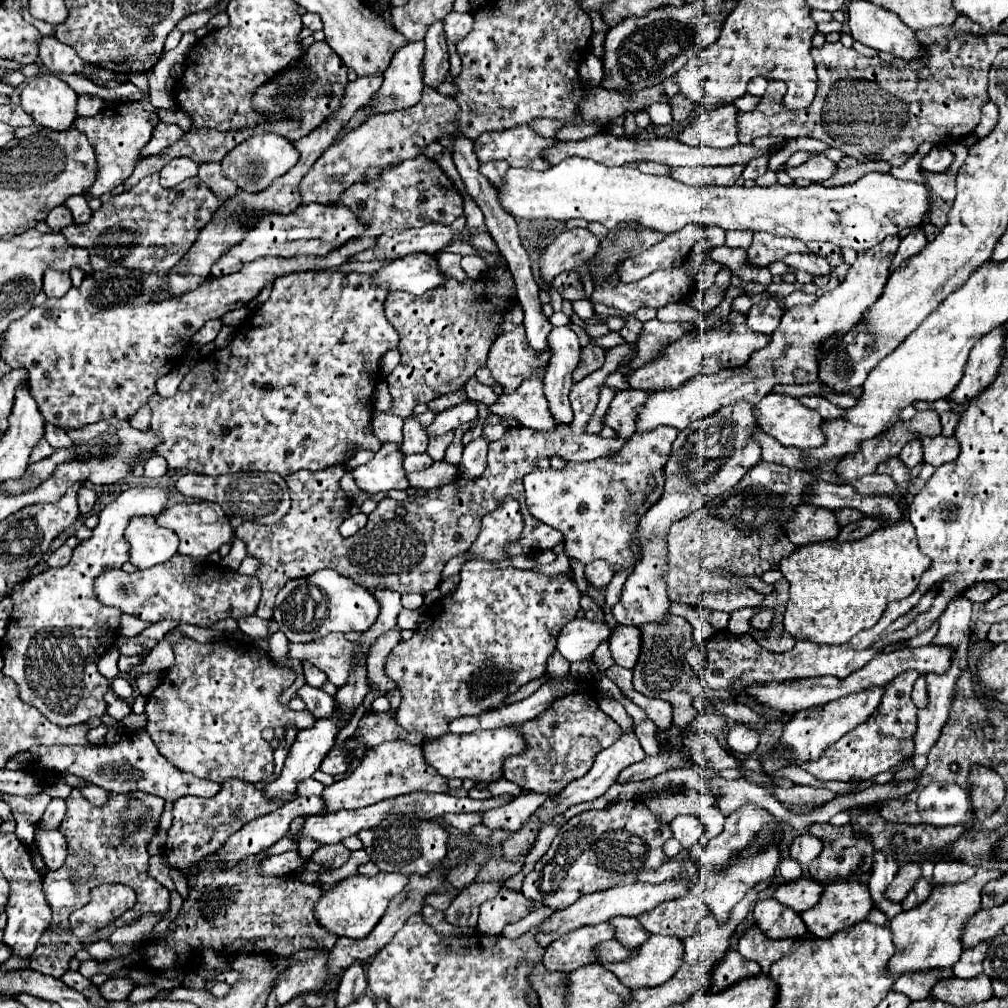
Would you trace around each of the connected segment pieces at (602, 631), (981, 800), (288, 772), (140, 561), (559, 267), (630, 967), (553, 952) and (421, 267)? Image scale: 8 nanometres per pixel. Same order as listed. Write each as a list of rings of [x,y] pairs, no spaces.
[[[574,618],[574,622],[568,622],[562,628],[556,650],[568,662],[588,660],[592,652],[598,648],[598,644],[610,638],[610,634],[612,630],[608,628],[606,622],[590,622],[586,618]]]
[[[972,766],[968,772],[970,780],[970,796],[974,804],[974,818],[986,820],[992,812],[996,812],[1004,798],[1006,786],[998,772],[988,766]]]
[[[336,706],[336,714],[334,718],[328,718],[328,720],[316,720],[314,728],[310,730],[300,730],[298,736],[296,736],[296,742],[292,744],[290,752],[288,752],[288,758],[284,762],[284,768],[280,772],[280,776],[276,780],[272,780],[262,792],[266,794],[268,800],[278,800],[278,802],[284,802],[288,796],[294,796],[296,794],[296,786],[310,778],[318,768],[320,768],[320,762],[324,760],[324,756],[330,752],[330,748],[334,746],[334,738],[338,734],[338,706]]]
[[[154,518],[130,522],[126,540],[130,542],[130,564],[140,570],[164,564],[178,552],[178,536],[168,528],[160,528]]]
[[[588,228],[564,230],[560,236],[556,236],[540,256],[540,266],[542,266],[540,284],[544,284],[544,288],[540,290],[540,302],[542,304],[550,302],[548,284],[552,282],[554,276],[565,271],[576,271],[582,276],[586,298],[590,300],[594,283],[584,262],[592,258],[598,252],[598,248],[600,240]]]
[[[652,934],[630,958],[606,968],[630,988],[658,986],[670,980],[682,966],[682,948],[682,940],[676,936]]]
[[[610,922],[594,924],[594,926],[582,926],[576,928],[562,938],[554,940],[546,948],[544,966],[548,970],[566,970],[572,972],[580,966],[586,966],[594,962],[594,946],[606,940],[612,940],[616,936],[616,928]]]
[[[410,254],[402,262],[390,262],[376,270],[372,276],[374,286],[388,286],[388,292],[408,292],[424,294],[434,286],[442,284],[442,274],[438,270],[436,258],[426,258],[426,254]]]

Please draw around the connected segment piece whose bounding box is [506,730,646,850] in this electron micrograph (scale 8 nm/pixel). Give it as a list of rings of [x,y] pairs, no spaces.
[[[632,730],[624,732],[610,748],[602,750],[602,752],[596,756],[594,766],[590,768],[590,772],[588,772],[586,776],[582,776],[578,782],[572,782],[572,786],[566,786],[566,792],[558,794],[558,798],[548,798],[548,800],[530,816],[530,820],[518,830],[518,838],[514,838],[514,842],[510,842],[510,846],[506,846],[506,850],[526,850],[526,846],[530,846],[530,838],[536,838],[536,832],[538,832],[538,828],[540,828],[542,824],[550,824],[552,818],[554,818],[556,814],[566,812],[568,806],[574,806],[574,804],[580,804],[580,802],[586,802],[586,800],[596,800],[598,796],[602,796],[602,794],[618,780],[618,776],[620,776],[620,772],[622,772],[624,768],[628,768],[630,764],[642,760],[644,756],[646,756],[646,754],[644,754],[644,750],[642,750],[640,740],[636,738],[636,734],[634,734]]]

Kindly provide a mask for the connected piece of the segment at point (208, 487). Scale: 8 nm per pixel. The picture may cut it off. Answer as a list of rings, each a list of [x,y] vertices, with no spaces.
[[[184,474],[184,476],[178,478],[176,488],[190,498],[200,498],[200,500],[206,500],[206,502],[214,502],[214,478],[212,476]]]

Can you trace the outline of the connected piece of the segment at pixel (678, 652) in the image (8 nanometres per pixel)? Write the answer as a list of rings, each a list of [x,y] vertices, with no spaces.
[[[668,614],[666,622],[648,622],[640,626],[642,632],[642,648],[638,662],[634,666],[634,688],[650,698],[666,700],[674,706],[674,720],[678,726],[686,726],[696,718],[696,708],[692,708],[692,700],[702,692],[702,680],[686,664],[684,652],[694,644],[692,626],[688,620]]]

